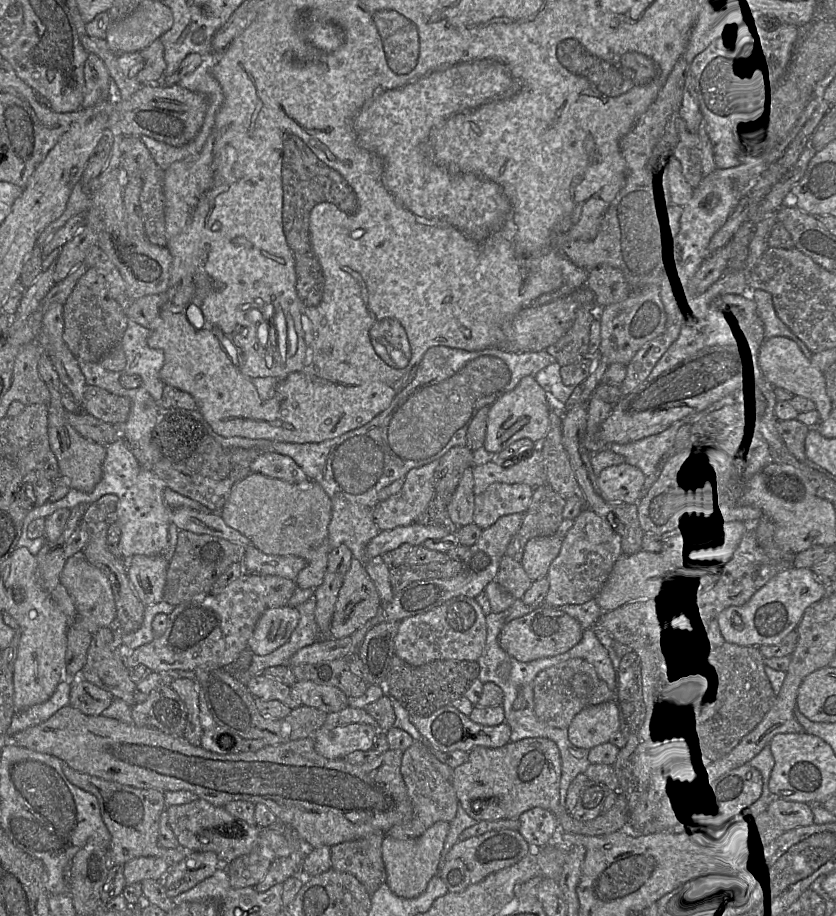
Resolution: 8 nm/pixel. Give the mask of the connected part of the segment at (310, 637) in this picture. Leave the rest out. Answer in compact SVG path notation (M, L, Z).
M314 595L306 602L302 603L297 610L300 614L299 623L288 641L268 655L253 655L249 667L250 678L261 675L267 668L288 665L290 658L298 650L318 641L318 625L315 619Z

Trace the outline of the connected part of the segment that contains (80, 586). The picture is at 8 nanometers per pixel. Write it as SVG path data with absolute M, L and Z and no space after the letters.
M72 556L66 560L60 574L60 582L72 598L83 626L94 633L102 627L112 627L116 621L116 607L111 584L107 576L91 565L83 556Z

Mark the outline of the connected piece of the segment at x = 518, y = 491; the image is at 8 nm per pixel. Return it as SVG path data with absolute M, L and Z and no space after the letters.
M493 484L475 495L473 524L482 531L501 517L524 514L529 507L533 488L525 484Z

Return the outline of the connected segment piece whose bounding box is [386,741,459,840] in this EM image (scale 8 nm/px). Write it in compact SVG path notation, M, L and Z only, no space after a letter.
M421 742L414 743L407 748L402 756L401 775L405 782L407 793L411 801L412 812L409 820L393 826L386 835L400 840L417 838L436 822L450 823L458 810L458 799L451 785L436 769L431 761L434 754Z

